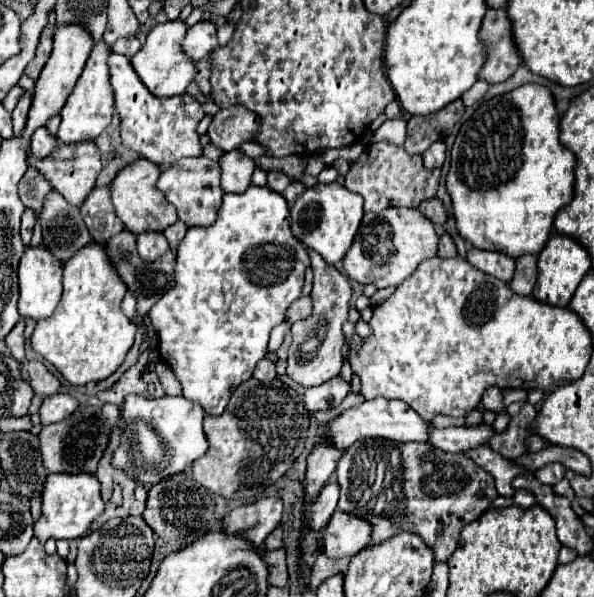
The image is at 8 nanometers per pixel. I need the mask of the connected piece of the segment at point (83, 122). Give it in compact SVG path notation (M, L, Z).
M101 41L93 47L85 69L73 89L73 93L67 97L67 103L61 109L61 125L57 131L57 139L63 143L81 143L81 141L89 141L95 139L103 133L103 129L111 123L111 113L113 113L113 89L109 83L109 67L107 67L107 55L109 55L109 47Z

